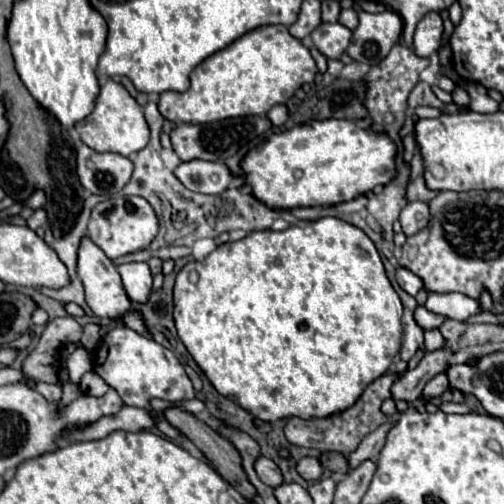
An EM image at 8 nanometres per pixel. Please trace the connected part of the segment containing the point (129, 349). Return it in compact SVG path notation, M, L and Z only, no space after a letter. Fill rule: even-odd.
M123 325L113 327L101 339L101 345L95 351L93 371L119 393L125 405L149 407L151 399L185 401L195 397L193 383L185 375L185 369L179 363L179 359L173 355L173 351Z

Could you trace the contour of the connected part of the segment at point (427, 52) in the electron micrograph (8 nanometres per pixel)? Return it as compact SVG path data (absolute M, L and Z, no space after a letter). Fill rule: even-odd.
M431 11L417 23L413 51L419 57L431 57L441 47L441 37L443 37L441 15L437 11Z

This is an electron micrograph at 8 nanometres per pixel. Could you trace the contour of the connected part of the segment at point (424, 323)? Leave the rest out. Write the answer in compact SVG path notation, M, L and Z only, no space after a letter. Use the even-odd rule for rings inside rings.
M417 305L415 313L413 313L415 321L419 327L423 327L424 330L430 330L432 327L439 327L443 323L445 317L431 313L427 311L423 305Z

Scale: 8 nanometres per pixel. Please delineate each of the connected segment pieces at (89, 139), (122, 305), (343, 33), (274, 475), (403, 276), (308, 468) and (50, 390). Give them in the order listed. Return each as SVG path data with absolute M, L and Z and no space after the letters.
M107 79L97 95L93 113L85 119L81 125L81 141L89 145L93 151L105 153L119 153L123 157L129 157L131 153L137 153L145 149L149 141L149 127L143 117L143 109L137 105L137 101L125 91L125 87L113 79Z
M89 237L81 239L79 251L77 251L77 277L81 279L81 283L85 287L87 305L91 307L91 311L97 317L101 317L101 319L117 319L119 315L123 315L129 309L131 301L129 301L129 297L127 297L127 293L123 289L123 283L121 283L121 277L119 277L115 265Z
M321 23L311 31L311 39L327 59L339 59L351 41L351 29L341 23Z
M261 455L261 457L255 461L255 471L257 471L257 477L259 477L265 485L269 485L269 487L281 485L281 471L279 471L279 467L277 467L271 459L267 459L267 457Z
M405 267L395 269L395 279L401 285L401 289L405 289L409 295L417 295L417 291L423 289L423 281Z
M303 457L297 463L297 473L305 479L305 481L319 481L323 475L323 467L319 463L317 457Z
M37 381L35 387L37 387L37 391L39 391L45 399L49 399L49 401L53 401L53 399L61 399L61 387L57 387L57 385Z

